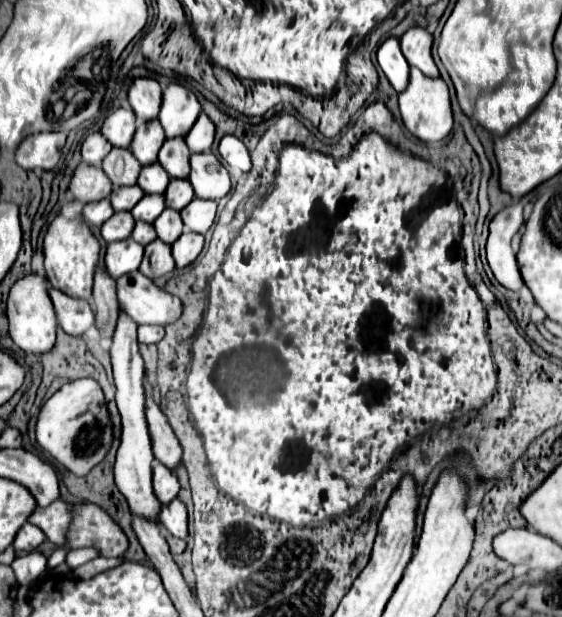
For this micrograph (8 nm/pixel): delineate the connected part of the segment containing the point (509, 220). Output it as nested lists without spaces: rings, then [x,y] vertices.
[[[519,201],[517,205],[509,205],[503,211],[499,211],[491,221],[491,233],[487,241],[487,261],[495,275],[495,279],[511,291],[519,291],[525,283],[519,273],[519,265],[515,259],[515,253],[511,249],[511,239],[523,225],[523,207],[525,201]]]

